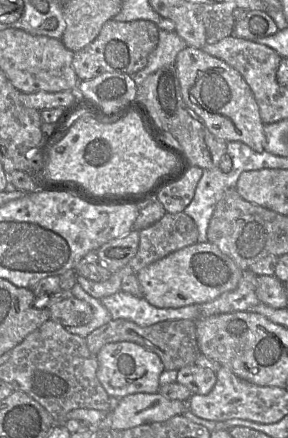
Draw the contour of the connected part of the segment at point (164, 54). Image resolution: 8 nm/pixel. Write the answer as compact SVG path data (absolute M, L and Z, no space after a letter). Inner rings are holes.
M159 30L159 41L155 50L150 54L146 67L132 77L139 86L150 74L166 65L174 65L178 53L187 47L187 43L176 31Z

